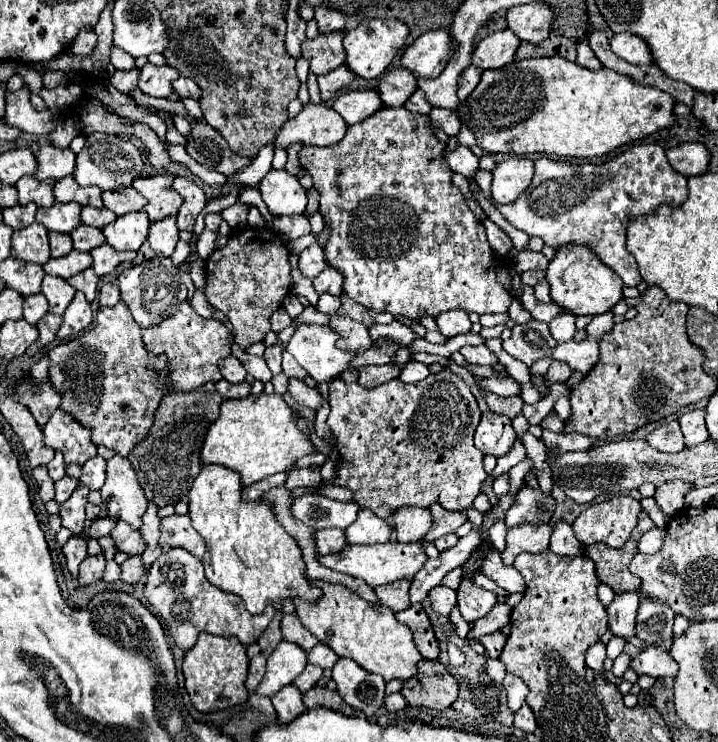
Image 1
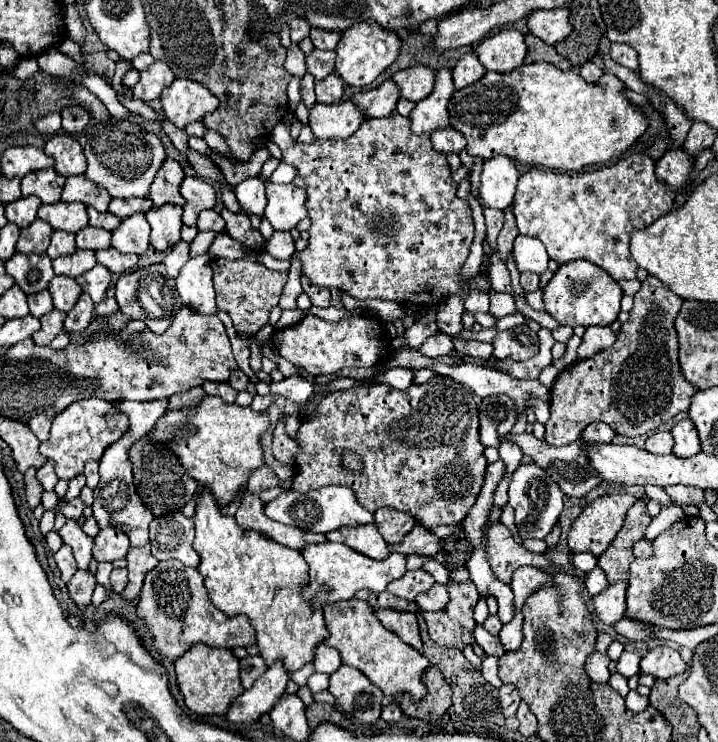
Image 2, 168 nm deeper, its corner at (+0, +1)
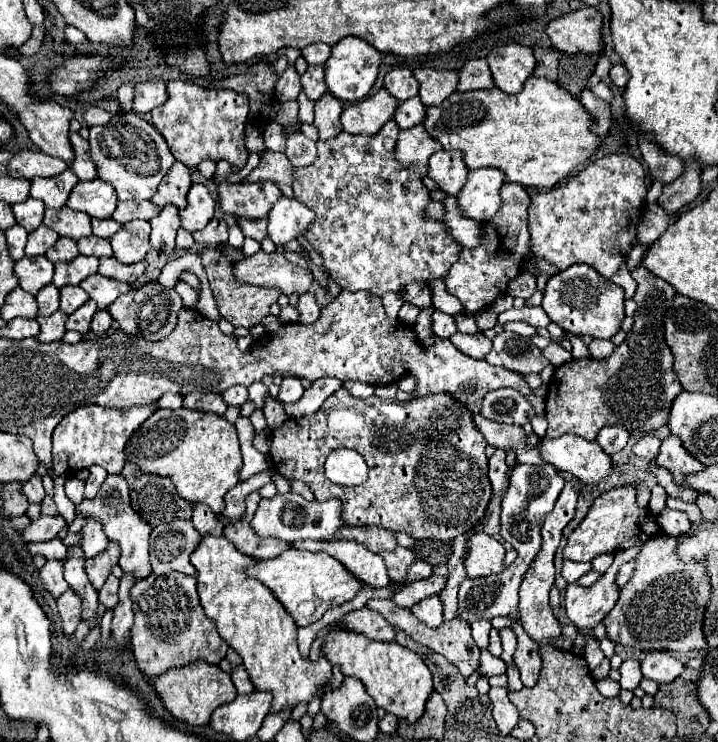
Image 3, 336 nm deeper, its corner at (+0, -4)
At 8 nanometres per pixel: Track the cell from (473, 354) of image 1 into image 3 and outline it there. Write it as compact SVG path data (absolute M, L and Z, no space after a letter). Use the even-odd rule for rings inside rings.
M454 333L450 337L450 341L456 345L456 349L460 349L462 353L466 353L472 359L484 359L492 349L492 341L486 339L482 333L476 333L476 335Z

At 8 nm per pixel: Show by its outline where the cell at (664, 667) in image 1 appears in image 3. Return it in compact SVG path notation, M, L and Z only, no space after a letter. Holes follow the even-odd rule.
M652 651L642 661L642 675L656 683L670 683L684 671L684 665L664 651Z

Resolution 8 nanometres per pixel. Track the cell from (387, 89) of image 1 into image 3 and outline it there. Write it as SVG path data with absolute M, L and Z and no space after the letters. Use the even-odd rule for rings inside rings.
M414 69L416 81L420 83L420 99L424 107L440 105L448 95L456 91L458 73L456 71L436 71L436 69Z

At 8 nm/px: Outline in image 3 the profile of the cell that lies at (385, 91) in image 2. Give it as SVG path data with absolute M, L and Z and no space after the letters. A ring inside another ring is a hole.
M396 67L384 77L384 89L398 101L404 103L406 99L414 97L418 93L418 83L412 77L412 71L408 67Z

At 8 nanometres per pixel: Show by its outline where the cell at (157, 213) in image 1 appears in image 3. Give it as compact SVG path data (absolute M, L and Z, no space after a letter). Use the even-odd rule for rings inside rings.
M174 161L172 169L164 175L162 183L158 185L156 195L150 199L154 205L158 205L160 209L164 205L176 205L178 209L186 207L186 193L190 189L192 181L190 181L190 171L186 165L180 165L180 161Z

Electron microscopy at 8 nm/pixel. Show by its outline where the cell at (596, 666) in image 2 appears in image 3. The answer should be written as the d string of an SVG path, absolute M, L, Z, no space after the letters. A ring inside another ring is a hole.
M610 677L598 679L598 681L596 681L596 687L598 687L598 691L600 691L604 697L616 697L618 691L620 691L620 685L618 685L616 681L612 681Z

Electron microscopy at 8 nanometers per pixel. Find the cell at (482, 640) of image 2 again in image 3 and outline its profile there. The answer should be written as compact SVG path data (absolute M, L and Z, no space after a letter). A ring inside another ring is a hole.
M482 651L480 671L482 671L482 675L486 675L486 677L502 675L502 673L506 671L506 663L504 663L500 657L494 657L490 651Z

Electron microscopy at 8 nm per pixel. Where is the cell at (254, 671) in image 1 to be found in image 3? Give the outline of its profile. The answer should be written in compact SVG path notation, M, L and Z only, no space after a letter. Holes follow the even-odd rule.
M238 665L238 667L232 669L232 681L234 681L234 687L236 687L236 691L240 695L254 691L254 685L252 685L252 681L250 681L248 671L246 671L244 665Z

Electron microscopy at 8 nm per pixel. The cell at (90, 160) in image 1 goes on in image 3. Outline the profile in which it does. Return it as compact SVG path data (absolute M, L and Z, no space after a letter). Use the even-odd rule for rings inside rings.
M120 113L106 125L90 127L90 155L96 165L98 179L110 183L120 201L150 199L174 163L174 155L170 153L164 137L160 137L160 133L136 113Z

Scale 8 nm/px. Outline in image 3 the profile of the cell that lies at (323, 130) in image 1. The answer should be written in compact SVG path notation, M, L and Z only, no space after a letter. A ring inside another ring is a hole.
M380 89L376 95L348 105L340 115L340 123L346 133L374 135L386 121L394 117L396 107L396 99L386 89Z

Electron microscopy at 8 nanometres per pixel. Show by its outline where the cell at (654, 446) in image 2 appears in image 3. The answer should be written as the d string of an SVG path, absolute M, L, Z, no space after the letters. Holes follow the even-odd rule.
M644 435L644 437L640 437L640 439L634 443L632 451L634 451L638 457L646 457L646 459L654 461L656 455L658 455L658 451L660 451L660 445L662 445L662 441L660 441L658 437L654 437L654 435Z

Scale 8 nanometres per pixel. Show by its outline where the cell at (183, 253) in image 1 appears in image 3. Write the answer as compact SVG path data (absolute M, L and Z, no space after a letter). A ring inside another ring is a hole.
M178 281L176 283L176 293L182 297L182 301L184 301L184 307L188 307L188 309L194 309L196 307L196 301L198 301L198 293L190 287L190 285L186 285L184 281Z

